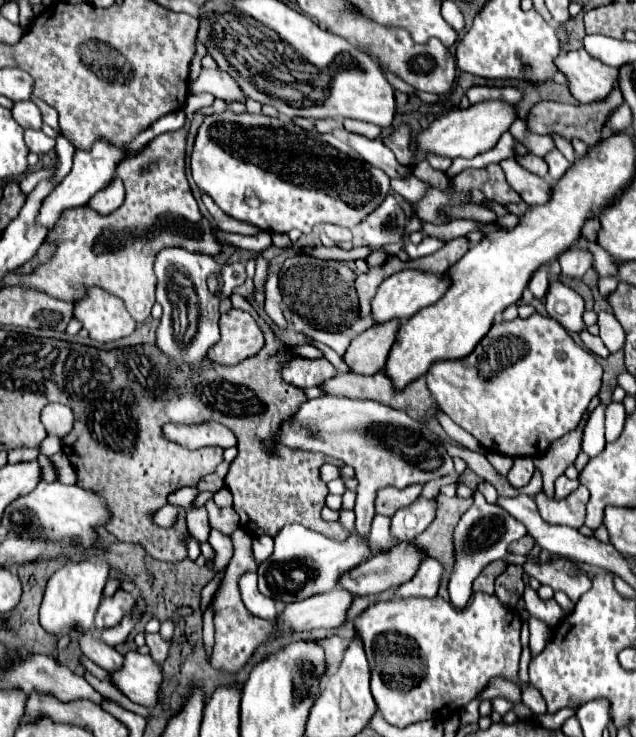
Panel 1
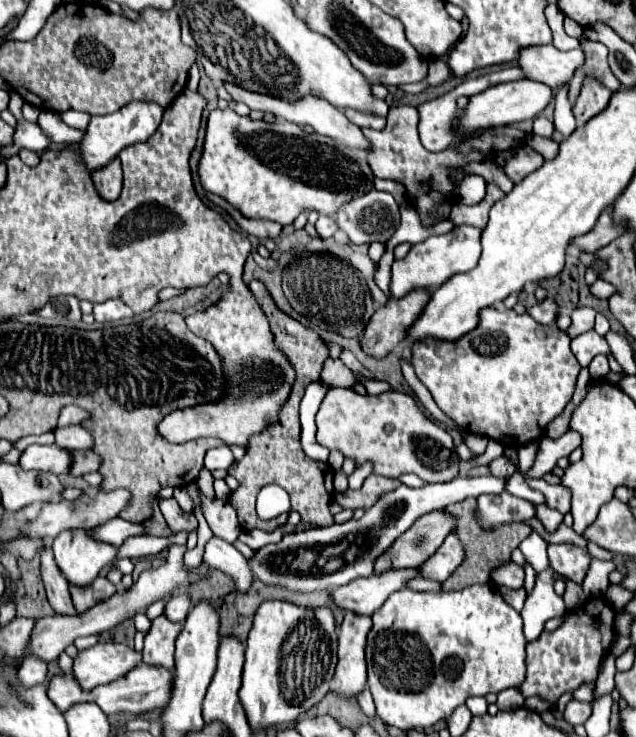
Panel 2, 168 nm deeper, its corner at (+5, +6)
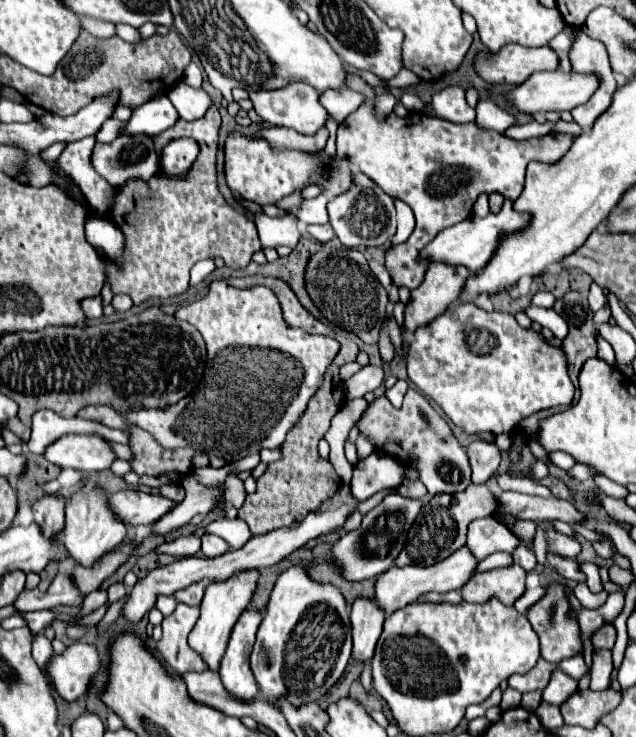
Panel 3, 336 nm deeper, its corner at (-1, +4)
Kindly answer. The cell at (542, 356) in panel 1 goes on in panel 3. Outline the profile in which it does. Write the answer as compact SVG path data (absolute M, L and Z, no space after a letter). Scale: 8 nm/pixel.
M474 304L450 306L442 316L418 328L406 356L406 366L412 384L424 396L432 398L466 434L514 434L520 422L530 414L544 408L568 406L574 396L574 384L568 376L568 358L564 358L562 346L552 346L542 332L522 328L512 314L486 312Z

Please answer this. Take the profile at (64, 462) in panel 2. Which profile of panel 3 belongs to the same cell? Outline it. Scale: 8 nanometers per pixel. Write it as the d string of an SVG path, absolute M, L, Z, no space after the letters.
M68 434L52 442L46 448L44 458L60 468L74 468L90 474L90 472L100 472L110 468L116 456L110 450L108 442L100 436Z

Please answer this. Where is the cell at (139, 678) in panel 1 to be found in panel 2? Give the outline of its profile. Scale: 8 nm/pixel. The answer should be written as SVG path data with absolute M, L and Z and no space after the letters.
M98 642L76 654L72 664L72 676L82 690L94 690L96 686L114 682L122 674L130 672L142 656L118 642Z

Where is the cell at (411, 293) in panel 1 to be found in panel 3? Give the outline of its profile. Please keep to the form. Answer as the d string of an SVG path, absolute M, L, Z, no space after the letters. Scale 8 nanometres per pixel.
M506 199L502 210L498 214L488 214L486 218L470 216L468 220L462 220L460 224L444 228L428 244L428 248L424 248L420 258L428 260L428 262L442 262L442 264L448 264L448 266L464 266L470 272L478 272L488 262L488 258L492 258L492 254L496 250L496 244L498 244L498 232L520 230L520 228L524 228L524 224L528 224L528 214L516 212L516 210L512 210L512 206L513 202Z

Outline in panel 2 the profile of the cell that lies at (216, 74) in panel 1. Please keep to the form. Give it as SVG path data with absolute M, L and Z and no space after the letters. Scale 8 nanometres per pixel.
M224 84L226 90L232 94L234 102L244 102L250 110L262 110L262 112L270 112L274 114L276 118L284 118L288 122L294 122L298 126L312 126L318 134L322 136L328 136L328 138L336 138L336 140L342 140L346 142L348 146L352 148L358 148L362 150L362 146L366 146L366 138L362 138L362 132L358 126L354 126L336 106L332 106L330 102L322 100L322 98L316 98L316 96L304 96L304 98L298 98L298 100L286 100L286 98L274 98L274 96L268 96L268 94L258 94L258 92L248 92L248 90L242 90L240 86L230 86L230 84Z

